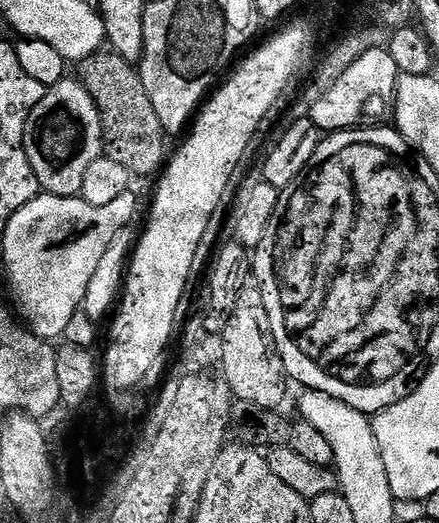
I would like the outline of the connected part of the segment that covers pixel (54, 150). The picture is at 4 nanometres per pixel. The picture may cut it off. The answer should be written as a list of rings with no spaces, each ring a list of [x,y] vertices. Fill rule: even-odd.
[[[49,91],[46,97],[41,97],[37,101],[37,106],[25,117],[25,126],[21,129],[21,145],[19,141],[19,153],[25,156],[25,161],[29,164],[29,169],[33,172],[33,177],[42,185],[46,194],[54,197],[71,197],[80,190],[81,182],[87,172],[85,166],[85,145],[81,142],[81,129],[77,126],[77,121],[73,118],[73,113],[69,110],[69,105],[59,94]]]

